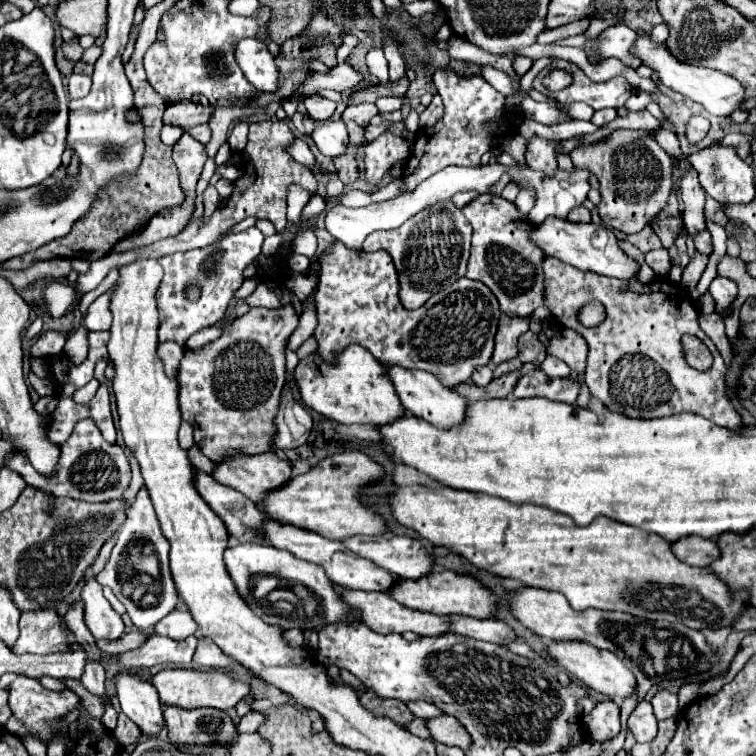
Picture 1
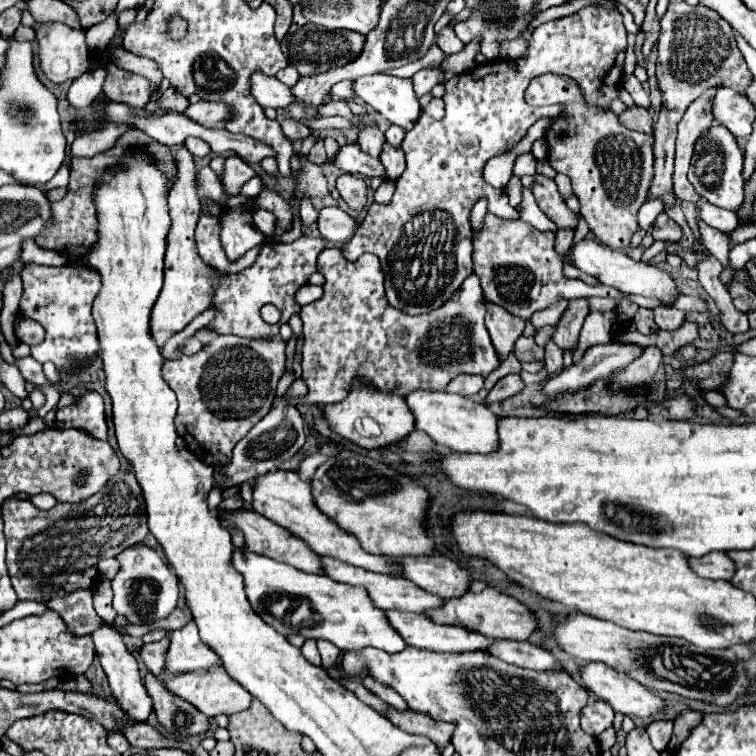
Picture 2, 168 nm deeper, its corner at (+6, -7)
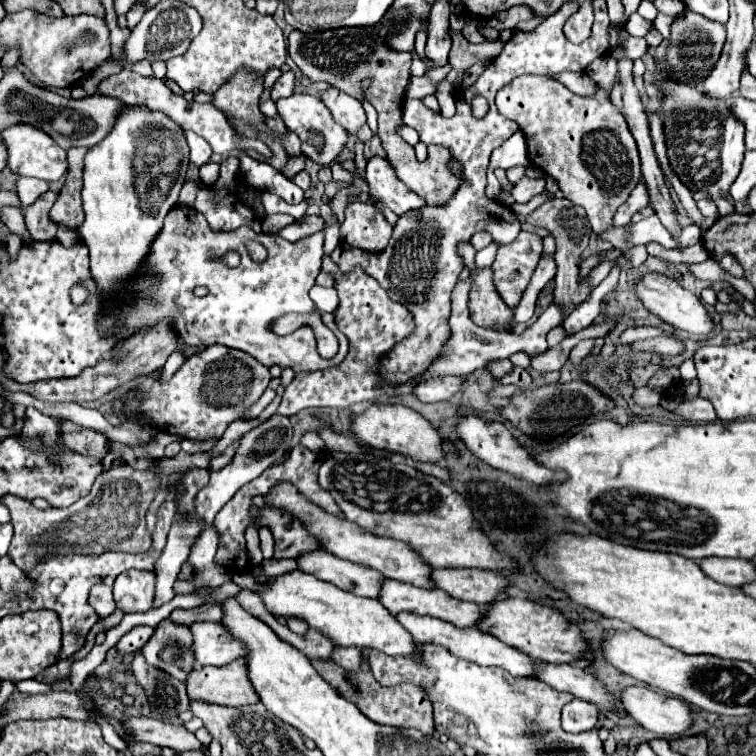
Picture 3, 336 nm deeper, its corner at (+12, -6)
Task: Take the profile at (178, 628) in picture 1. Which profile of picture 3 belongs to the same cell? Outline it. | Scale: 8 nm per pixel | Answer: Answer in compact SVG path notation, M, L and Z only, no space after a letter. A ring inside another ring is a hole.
M136 626L136 628L132 628L128 634L124 634L124 636L118 640L116 650L118 650L120 654L132 654L132 652L140 650L140 648L150 640L152 632L154 632L154 628L150 628L150 626Z

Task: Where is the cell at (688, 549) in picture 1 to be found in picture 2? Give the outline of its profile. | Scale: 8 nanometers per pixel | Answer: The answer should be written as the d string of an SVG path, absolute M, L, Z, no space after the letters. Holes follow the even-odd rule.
M712 551L710 555L702 555L702 559L688 559L690 569L706 579L724 579L728 581L734 573L734 563L726 553Z

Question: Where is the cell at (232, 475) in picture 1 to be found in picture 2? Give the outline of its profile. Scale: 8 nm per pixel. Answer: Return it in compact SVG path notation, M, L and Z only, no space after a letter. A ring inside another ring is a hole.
M270 471L270 473L254 479L254 483L252 483L252 511L278 523L280 527L284 527L292 535L298 535L298 539L306 541L308 547L312 551L316 551L318 555L330 555L330 557L340 559L344 563L364 567L364 569L376 571L376 573L390 573L390 575L400 573L400 569L394 567L388 557L378 557L378 555L366 553L352 535L348 535L346 531L340 531L334 521L330 521L326 515L322 515L314 505L310 485L306 481L302 481L296 471Z

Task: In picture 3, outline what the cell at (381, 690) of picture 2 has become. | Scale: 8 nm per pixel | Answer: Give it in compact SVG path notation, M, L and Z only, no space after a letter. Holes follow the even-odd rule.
M334 646L334 652L332 652L330 658L346 670L356 670L362 662L362 652L356 650L356 646L348 646L348 648Z

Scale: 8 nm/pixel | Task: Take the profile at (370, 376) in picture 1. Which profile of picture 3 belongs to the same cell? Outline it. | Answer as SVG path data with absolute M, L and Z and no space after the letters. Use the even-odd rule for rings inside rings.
M394 404L394 406L370 406L366 412L358 414L356 420L352 422L352 430L356 438L370 446L370 448L380 448L388 452L396 452L402 456L408 456L416 462L428 462L428 464L440 464L446 458L444 452L444 442L440 432L418 412Z

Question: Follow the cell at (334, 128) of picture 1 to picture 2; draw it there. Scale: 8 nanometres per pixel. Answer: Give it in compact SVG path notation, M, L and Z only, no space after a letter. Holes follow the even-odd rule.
M342 145L332 161L336 167L340 167L346 173L362 173L366 177L384 177L384 165L380 163L380 159L374 159L366 153L362 153L356 145Z

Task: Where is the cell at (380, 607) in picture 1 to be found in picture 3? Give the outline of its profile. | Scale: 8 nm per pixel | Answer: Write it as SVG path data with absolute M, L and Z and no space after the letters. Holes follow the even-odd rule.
M398 614L398 622L414 636L414 640L426 644L440 644L448 648L454 656L476 662L480 666L498 666L508 670L516 678L536 678L536 660L532 660L528 654L504 644L496 636L482 632L480 628L456 628L450 622L444 622L440 618L428 618L428 616L418 616L418 614Z

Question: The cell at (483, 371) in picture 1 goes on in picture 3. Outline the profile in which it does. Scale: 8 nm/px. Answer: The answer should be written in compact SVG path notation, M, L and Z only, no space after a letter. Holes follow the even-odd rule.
M444 376L444 378L418 378L416 380L416 396L420 402L426 404L434 404L434 402L442 402L448 400L450 396L454 396L456 392L460 392L460 388L464 386L466 378L460 376Z

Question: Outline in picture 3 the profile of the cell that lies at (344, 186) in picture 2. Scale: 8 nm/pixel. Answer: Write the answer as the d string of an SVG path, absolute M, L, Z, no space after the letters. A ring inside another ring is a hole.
M356 200L346 206L344 222L340 224L342 242L364 252L378 254L380 250L384 250L384 246L388 246L390 236L392 226L374 204Z

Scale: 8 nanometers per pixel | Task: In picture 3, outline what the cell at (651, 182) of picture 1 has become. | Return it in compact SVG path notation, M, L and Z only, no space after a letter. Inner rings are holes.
M524 74L514 78L496 94L496 106L502 116L514 120L520 126L522 134L526 136L530 162L544 170L548 176L552 176L556 182L560 182L560 192L566 200L586 210L594 234L612 228L612 216L616 208L628 200L642 174L636 142L628 130L624 116L612 106L610 92L600 90L598 86L592 96L578 96L550 76Z

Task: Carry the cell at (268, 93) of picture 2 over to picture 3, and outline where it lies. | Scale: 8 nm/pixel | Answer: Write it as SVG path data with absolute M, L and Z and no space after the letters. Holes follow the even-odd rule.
M296 92L288 98L278 100L276 106L278 106L278 112L280 112L282 120L286 122L286 126L300 138L302 154L306 158L310 158L314 164L318 164L320 168L332 166L336 162L336 158L342 154L342 150L346 148L350 134L332 118L332 112L326 108L326 104L316 96Z

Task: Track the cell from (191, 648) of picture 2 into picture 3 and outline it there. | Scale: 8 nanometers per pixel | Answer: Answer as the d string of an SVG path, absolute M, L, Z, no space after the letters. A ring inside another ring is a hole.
M196 622L190 628L194 634L194 656L198 666L226 666L228 662L244 658L244 650L248 650L216 622Z

